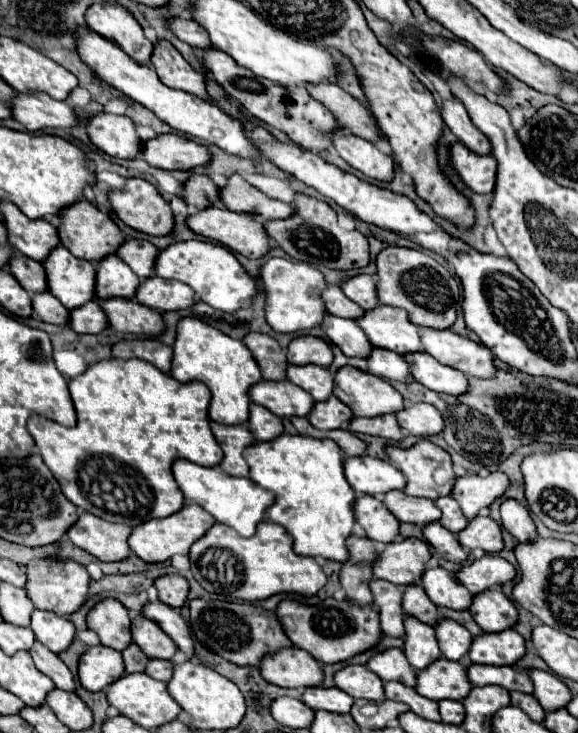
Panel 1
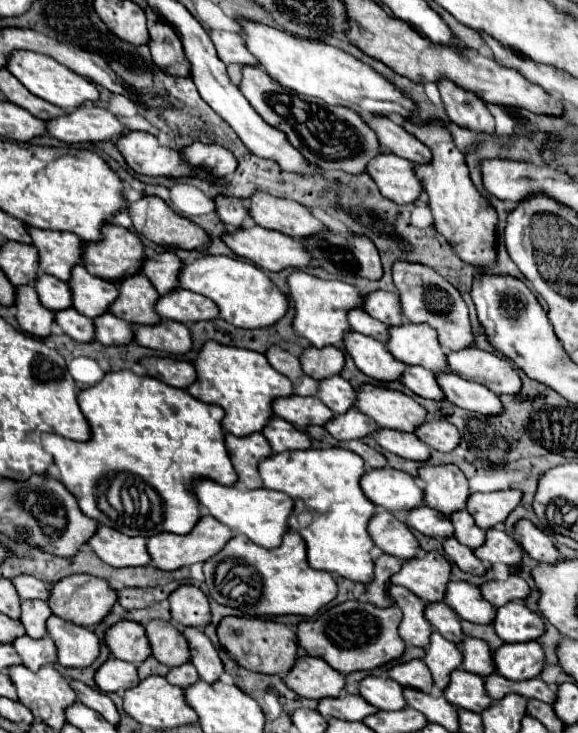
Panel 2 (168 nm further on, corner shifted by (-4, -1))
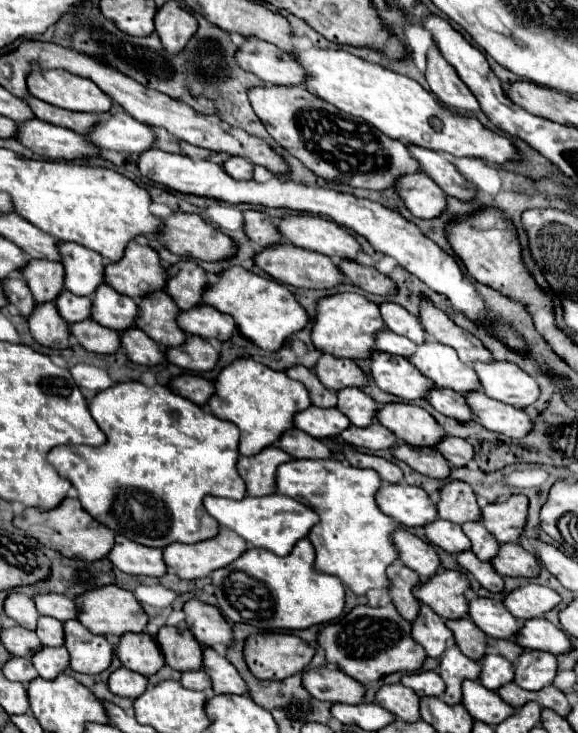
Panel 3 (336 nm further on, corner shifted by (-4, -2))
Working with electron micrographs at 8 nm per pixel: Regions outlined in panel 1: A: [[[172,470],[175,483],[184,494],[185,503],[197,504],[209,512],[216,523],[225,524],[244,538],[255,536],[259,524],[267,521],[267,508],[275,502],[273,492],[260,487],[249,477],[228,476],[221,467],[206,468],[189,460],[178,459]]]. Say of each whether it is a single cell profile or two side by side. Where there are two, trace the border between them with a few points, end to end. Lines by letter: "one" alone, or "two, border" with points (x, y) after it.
A: one

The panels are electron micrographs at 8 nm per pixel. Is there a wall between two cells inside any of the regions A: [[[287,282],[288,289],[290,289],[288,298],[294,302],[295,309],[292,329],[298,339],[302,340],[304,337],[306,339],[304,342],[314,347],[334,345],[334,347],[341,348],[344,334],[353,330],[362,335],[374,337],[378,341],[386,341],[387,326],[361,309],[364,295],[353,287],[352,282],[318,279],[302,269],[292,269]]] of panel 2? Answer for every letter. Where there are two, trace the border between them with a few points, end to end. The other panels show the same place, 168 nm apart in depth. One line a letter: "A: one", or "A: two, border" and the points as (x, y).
A: two, border (360, 308), (353, 307), (345, 313), (346, 322), (351, 329)

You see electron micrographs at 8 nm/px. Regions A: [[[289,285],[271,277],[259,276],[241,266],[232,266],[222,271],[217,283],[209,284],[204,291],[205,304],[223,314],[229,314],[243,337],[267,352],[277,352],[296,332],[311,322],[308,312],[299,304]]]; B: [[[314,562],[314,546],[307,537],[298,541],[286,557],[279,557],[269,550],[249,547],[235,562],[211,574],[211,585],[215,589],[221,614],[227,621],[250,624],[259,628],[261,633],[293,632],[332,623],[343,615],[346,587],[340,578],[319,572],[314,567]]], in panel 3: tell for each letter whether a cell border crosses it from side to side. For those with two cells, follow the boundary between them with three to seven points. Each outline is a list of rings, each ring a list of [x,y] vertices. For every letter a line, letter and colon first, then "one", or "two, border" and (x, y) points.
A: one
B: one

